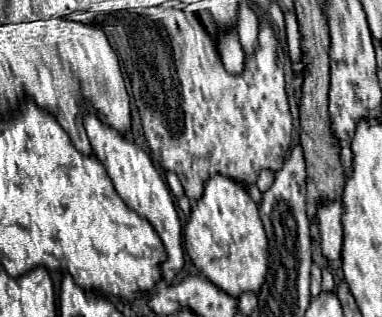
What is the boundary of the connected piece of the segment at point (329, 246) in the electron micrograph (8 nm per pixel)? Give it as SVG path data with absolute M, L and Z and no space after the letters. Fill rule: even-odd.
M341 201L319 205L317 221L319 221L319 231L321 231L321 249L327 259L341 257L341 243L343 243L341 217L343 217Z

